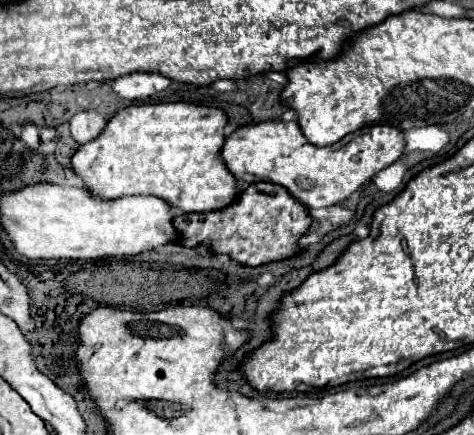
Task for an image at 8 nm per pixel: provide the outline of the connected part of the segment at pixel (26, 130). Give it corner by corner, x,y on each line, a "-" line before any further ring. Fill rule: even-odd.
24,122
24,124
22,124
20,138
28,144
30,152
36,152
36,148
38,148
38,144
40,144
40,130
38,130
38,126
32,124
32,122

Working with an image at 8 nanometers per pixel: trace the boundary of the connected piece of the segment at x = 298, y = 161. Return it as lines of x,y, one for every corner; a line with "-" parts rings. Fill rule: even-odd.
260,122
248,124
234,130
222,148
222,160
228,170
242,182
274,182
284,186
296,200
308,208
330,208
356,190
360,190
374,174
382,168
394,164
406,148
404,132
388,126
374,124
364,134
346,136
346,142
336,142
332,146
314,146
310,144
296,122

